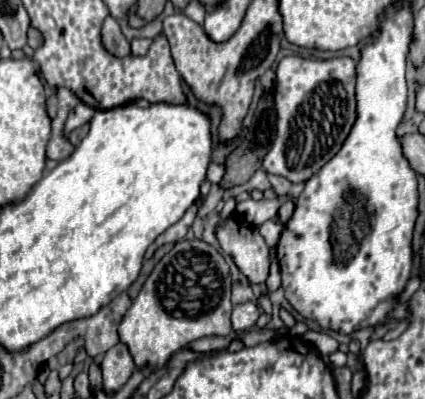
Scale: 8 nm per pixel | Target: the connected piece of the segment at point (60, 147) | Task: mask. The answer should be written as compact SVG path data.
M58 114L52 120L52 138L46 148L46 156L52 160L64 160L74 150L74 146L62 136L62 124L64 124L64 116Z

